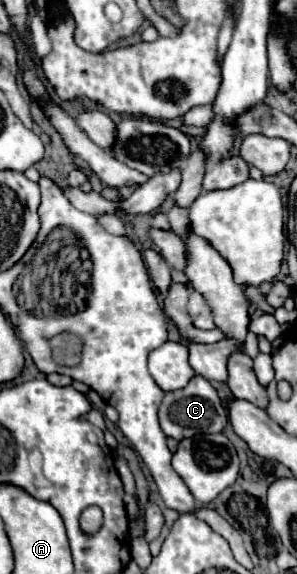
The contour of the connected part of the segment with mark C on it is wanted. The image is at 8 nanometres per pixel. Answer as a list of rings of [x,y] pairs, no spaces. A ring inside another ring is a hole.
[[[195,375],[187,387],[165,393],[161,407],[159,407],[159,423],[167,437],[181,441],[191,435],[197,435],[197,433],[221,433],[225,429],[225,425],[229,423],[229,419],[227,419],[227,409],[217,393],[217,389],[201,375]]]

